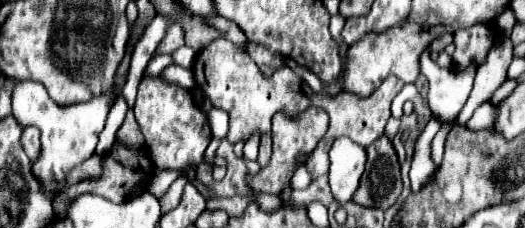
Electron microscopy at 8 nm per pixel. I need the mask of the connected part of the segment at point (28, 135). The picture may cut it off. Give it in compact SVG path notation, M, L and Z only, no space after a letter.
M26 127L24 129L24 135L22 135L22 145L24 145L24 151L26 155L32 159L38 159L38 153L40 153L40 131L36 127Z

